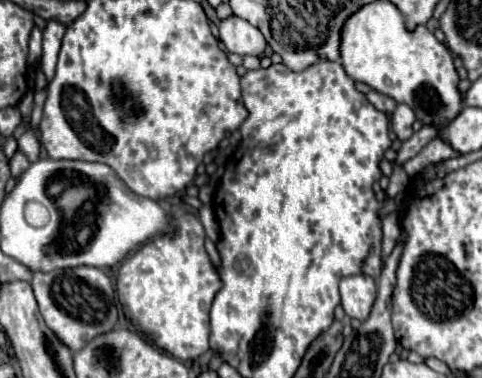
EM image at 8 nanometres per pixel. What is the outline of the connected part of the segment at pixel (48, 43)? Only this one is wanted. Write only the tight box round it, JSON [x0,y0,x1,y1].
[40,19,66,85]

